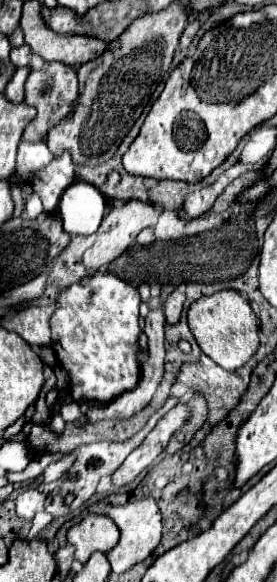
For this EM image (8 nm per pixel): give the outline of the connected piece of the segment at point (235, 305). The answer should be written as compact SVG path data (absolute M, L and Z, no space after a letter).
M220 291L194 301L188 309L188 325L200 349L226 371L236 371L242 367L260 345L258 319L238 291Z

